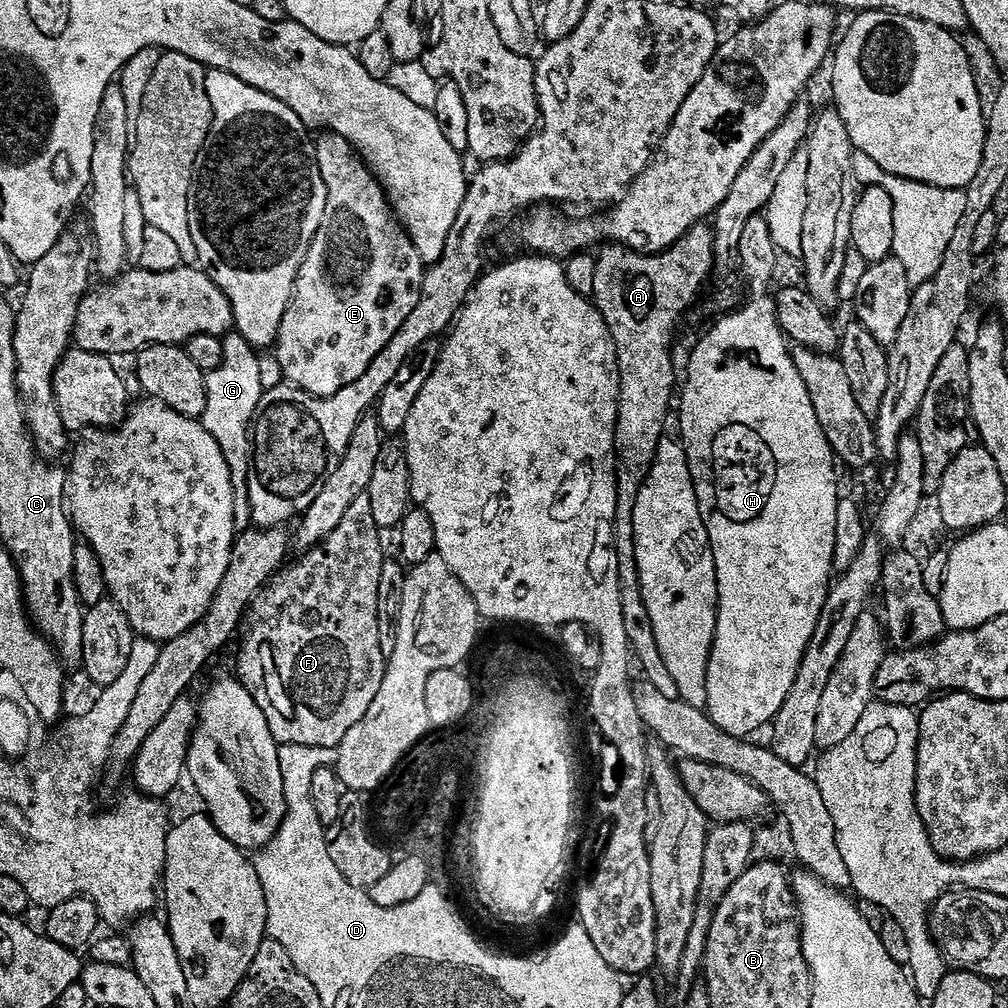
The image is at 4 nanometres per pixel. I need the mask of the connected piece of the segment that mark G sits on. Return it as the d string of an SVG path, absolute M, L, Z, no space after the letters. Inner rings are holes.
M235 330L223 337L224 349L217 368L206 376L206 410L202 423L218 442L222 458L230 468L230 478L234 486L234 518L237 529L249 527L252 518L252 507L248 498L248 473L250 471L250 453L252 441L250 429L256 418L256 407L266 391L266 383L260 377L260 360L257 349L242 338Z

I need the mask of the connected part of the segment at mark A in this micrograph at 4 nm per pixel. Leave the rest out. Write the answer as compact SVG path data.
M701 222L665 252L645 254L633 252L622 244L609 243L601 247L596 256L591 299L610 330L620 367L616 515L620 517L621 526L632 515L632 507L646 482L654 454L666 436L664 423L678 388L676 364L672 361L672 335L676 332L676 323L685 319L685 313L701 295L704 279L714 270L713 248L712 229Z

